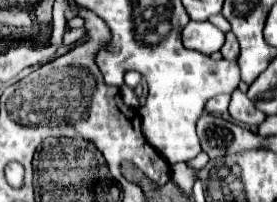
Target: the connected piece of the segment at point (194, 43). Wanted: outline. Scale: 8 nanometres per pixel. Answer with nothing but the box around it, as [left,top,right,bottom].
[183,21,225,55]

